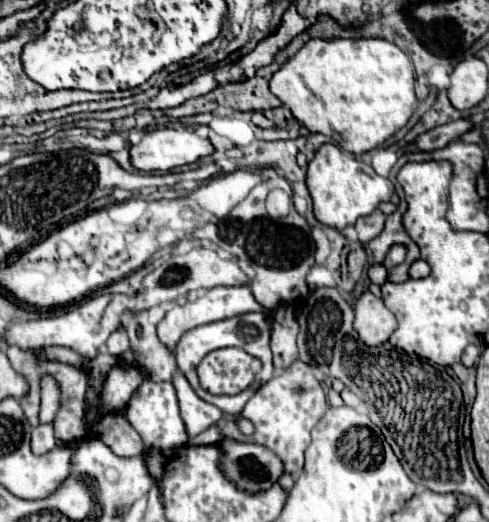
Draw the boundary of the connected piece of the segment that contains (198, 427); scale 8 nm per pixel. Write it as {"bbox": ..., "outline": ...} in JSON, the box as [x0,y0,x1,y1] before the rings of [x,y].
{"bbox":[173,371,223,437],"outline":[[[175,371],[173,387],[177,391],[181,417],[185,421],[189,437],[195,437],[195,435],[203,433],[207,427],[211,427],[211,425],[221,421],[223,413],[215,405],[201,401],[201,397],[195,395],[195,391],[191,389],[189,381],[185,379],[185,375],[181,371]]]}

